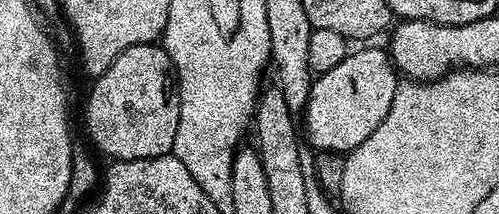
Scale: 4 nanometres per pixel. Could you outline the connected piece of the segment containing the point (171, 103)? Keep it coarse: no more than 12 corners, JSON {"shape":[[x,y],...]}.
{"shape":[[162,45],[125,49],[87,95],[108,160],[175,150],[179,93]]}

